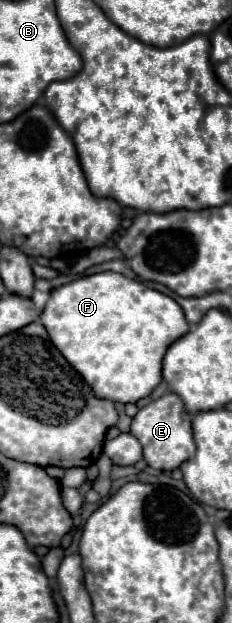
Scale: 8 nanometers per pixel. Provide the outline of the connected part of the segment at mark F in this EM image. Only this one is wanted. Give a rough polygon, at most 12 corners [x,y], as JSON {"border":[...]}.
{"border":[[116,272],[52,290],[40,322],[98,398],[146,398],[188,332]]}

